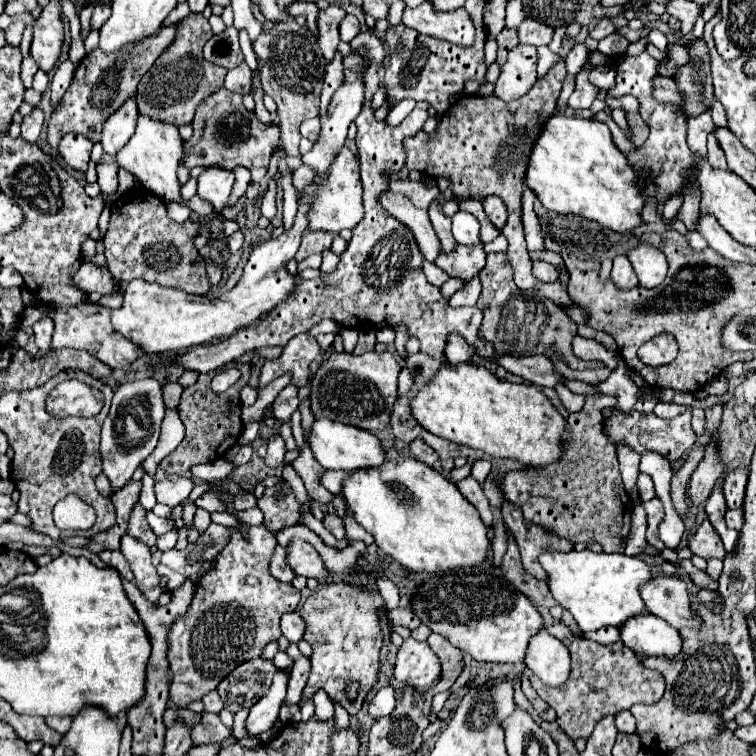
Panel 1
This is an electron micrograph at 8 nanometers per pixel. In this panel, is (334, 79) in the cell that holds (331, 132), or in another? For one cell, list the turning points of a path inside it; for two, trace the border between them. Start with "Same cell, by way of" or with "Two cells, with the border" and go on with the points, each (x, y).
Two cells, with the border (320, 117), (324, 117), (328, 113), (328, 108), (330, 107), (330, 102), (332, 101), (334, 94), (342, 86), (344, 86), (345, 69)

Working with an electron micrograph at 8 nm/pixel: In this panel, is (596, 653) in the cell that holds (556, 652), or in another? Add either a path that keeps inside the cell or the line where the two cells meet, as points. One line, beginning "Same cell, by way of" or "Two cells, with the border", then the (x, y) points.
Two cells, with the border (534, 675), (550, 688), (562, 686), (570, 677), (571, 656), (568, 647), (562, 644), (555, 636), (552, 636), (546, 629)

